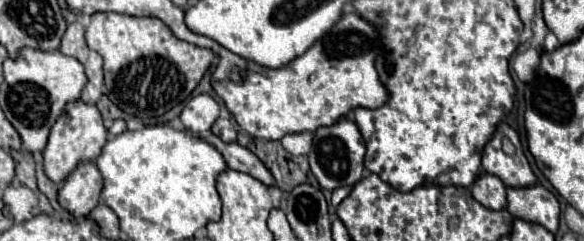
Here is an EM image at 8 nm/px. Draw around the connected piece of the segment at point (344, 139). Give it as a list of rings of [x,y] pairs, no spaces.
[[[344,117],[334,127],[316,129],[314,145],[310,151],[310,171],[314,173],[314,177],[322,189],[334,191],[336,187],[344,187],[344,185],[352,187],[362,179],[364,153],[366,153],[366,145],[364,145],[362,133],[358,131],[354,121]]]

